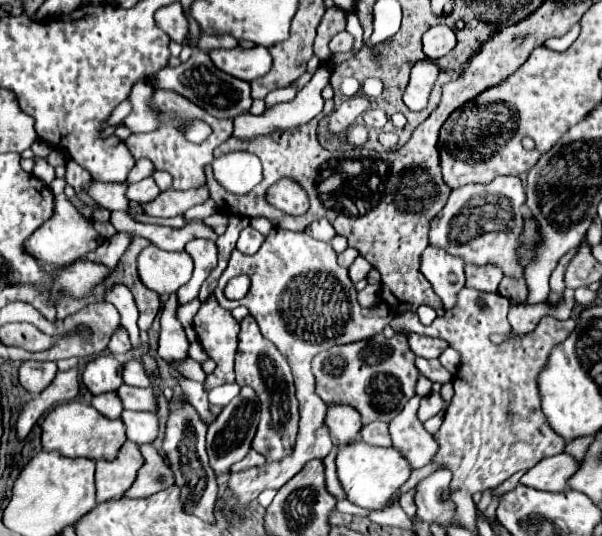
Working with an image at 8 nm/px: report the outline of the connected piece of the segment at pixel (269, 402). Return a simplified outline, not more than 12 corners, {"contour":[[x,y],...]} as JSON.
{"contour":[[240,321],[236,383],[260,397],[252,449],[266,461],[290,455],[298,399],[284,355]]}

